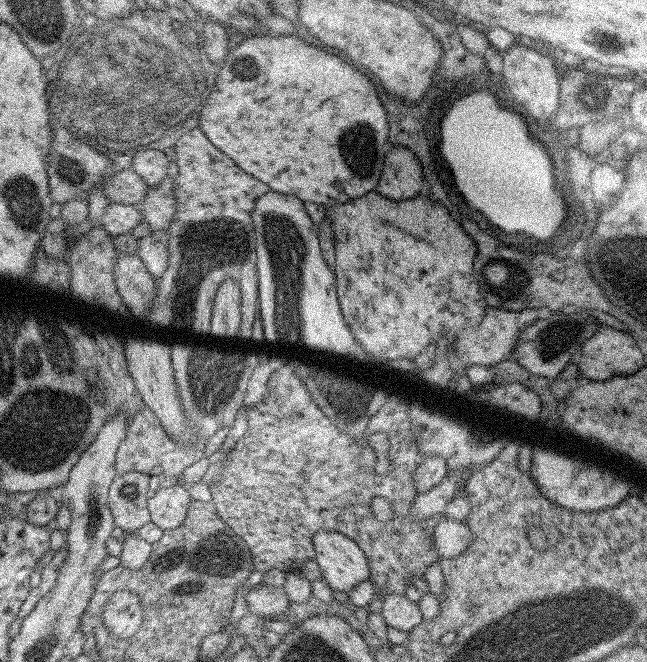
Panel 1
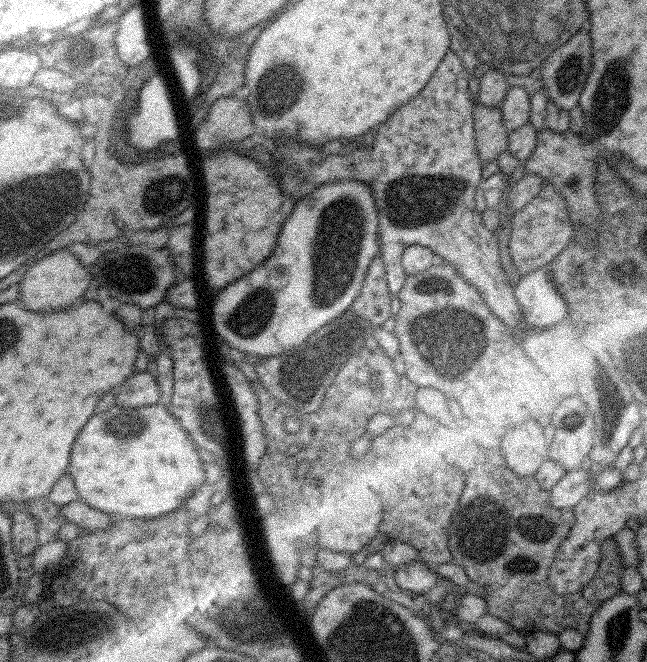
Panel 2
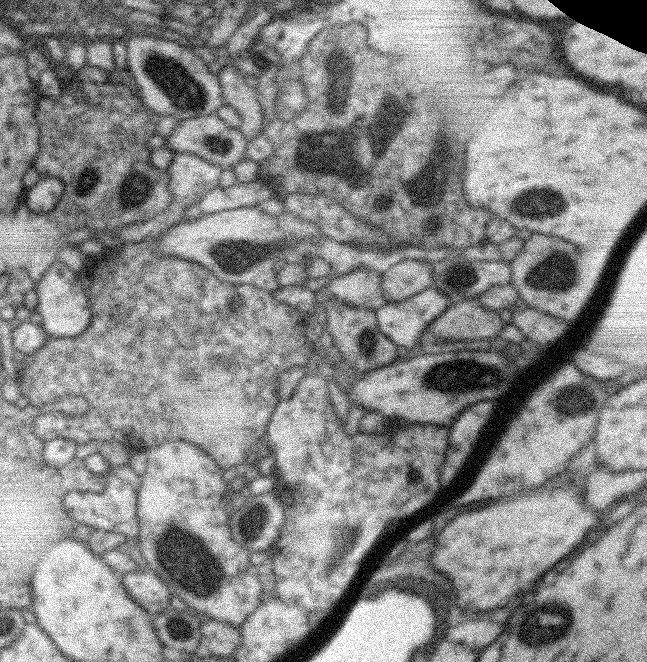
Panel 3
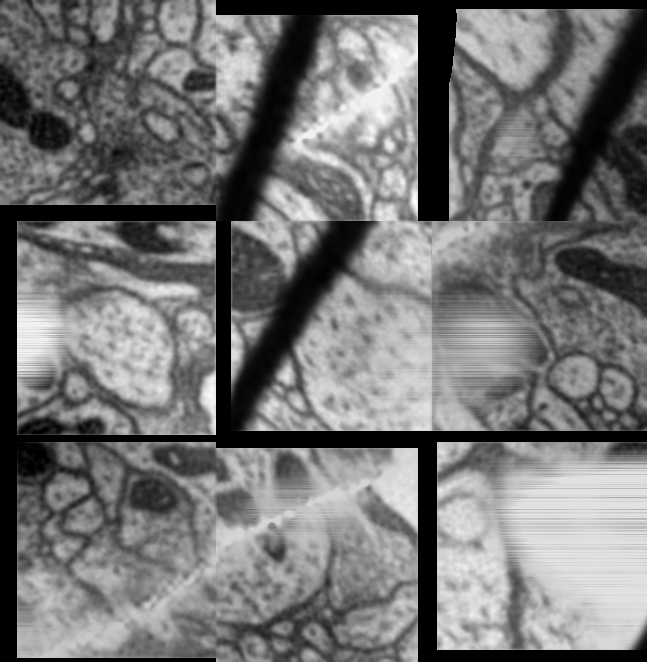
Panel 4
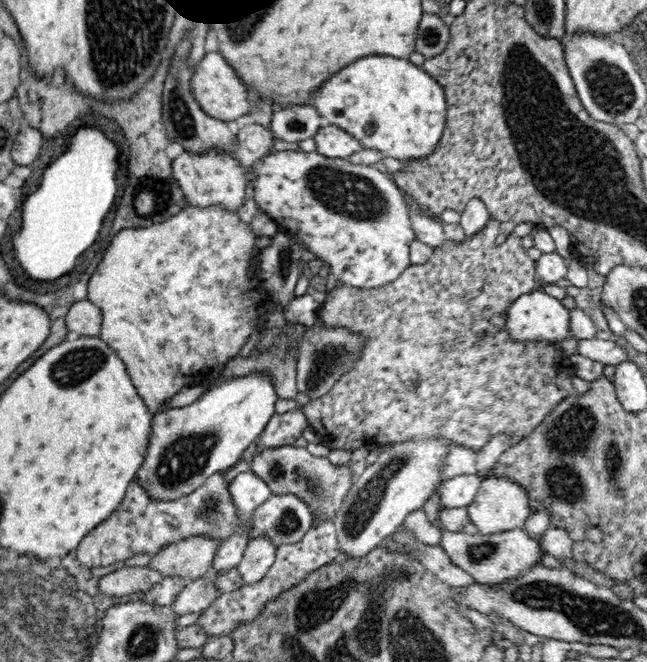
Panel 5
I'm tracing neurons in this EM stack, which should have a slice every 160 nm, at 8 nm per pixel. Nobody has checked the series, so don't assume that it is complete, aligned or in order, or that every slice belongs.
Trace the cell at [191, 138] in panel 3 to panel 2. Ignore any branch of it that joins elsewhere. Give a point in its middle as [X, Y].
[573, 425]

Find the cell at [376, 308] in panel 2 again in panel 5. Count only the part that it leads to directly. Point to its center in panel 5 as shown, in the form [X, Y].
[282, 428]

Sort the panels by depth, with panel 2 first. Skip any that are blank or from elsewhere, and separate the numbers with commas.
2, 1, 5, 3, 4

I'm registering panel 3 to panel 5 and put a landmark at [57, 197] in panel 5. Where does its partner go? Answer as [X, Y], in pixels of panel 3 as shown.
[391, 640]

